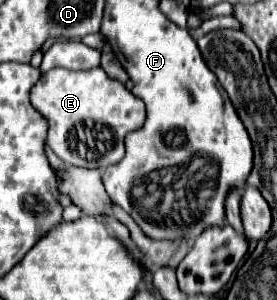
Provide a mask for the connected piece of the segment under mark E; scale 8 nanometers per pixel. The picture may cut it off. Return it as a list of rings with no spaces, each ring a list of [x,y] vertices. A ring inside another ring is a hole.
[[[100,66],[80,72],[52,68],[34,84],[30,100],[50,124],[48,146],[54,154],[70,166],[94,168],[100,172],[124,158],[124,136],[142,128],[146,120],[144,102],[118,80],[110,80]]]

